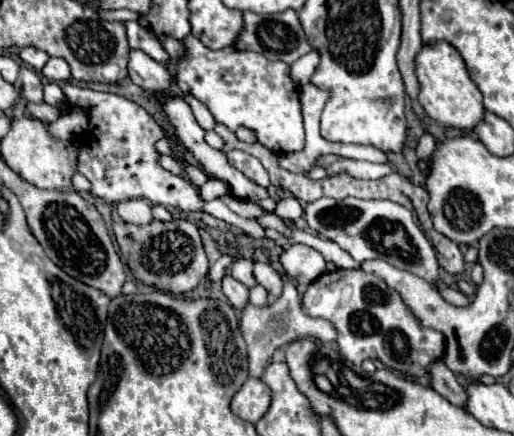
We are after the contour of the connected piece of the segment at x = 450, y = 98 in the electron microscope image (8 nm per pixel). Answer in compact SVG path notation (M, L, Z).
M434 42L434 46L424 46L420 58L416 58L416 76L420 82L418 100L432 120L468 134L484 118L482 94L470 80L464 60L448 42Z

